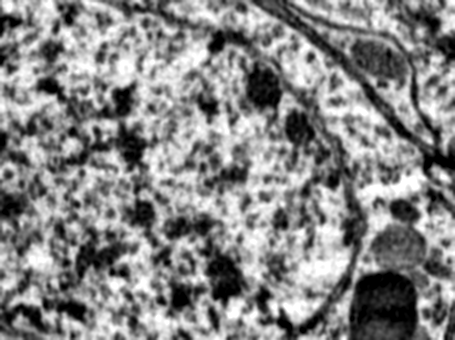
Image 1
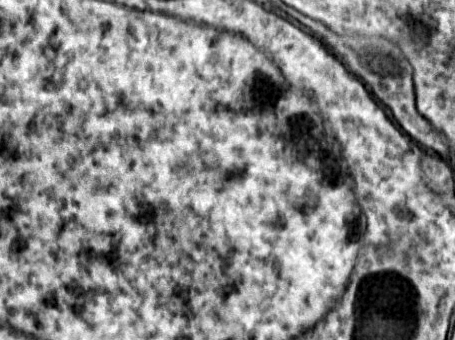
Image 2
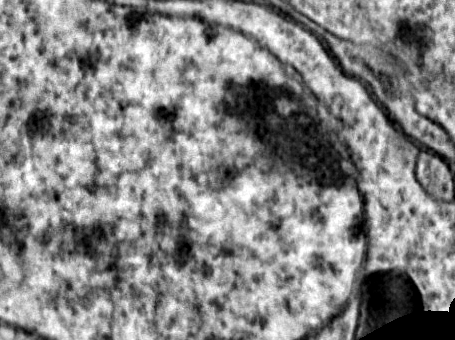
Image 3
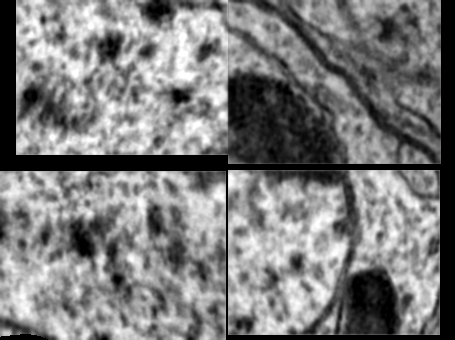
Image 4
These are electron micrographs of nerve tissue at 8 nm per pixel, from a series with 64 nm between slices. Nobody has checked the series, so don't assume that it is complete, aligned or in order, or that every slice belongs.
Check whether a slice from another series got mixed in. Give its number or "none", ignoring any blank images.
none

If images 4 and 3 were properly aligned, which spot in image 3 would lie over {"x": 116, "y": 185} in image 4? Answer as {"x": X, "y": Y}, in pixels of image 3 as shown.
{"x": 123, "y": 188}

